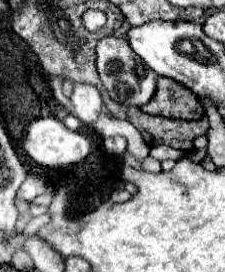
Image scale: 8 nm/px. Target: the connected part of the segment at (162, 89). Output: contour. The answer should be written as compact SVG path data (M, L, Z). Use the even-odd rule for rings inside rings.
M158 79L158 89L154 97L140 107L148 115L160 115L170 119L200 119L204 115L202 103L188 91L186 87L180 87L172 79Z

